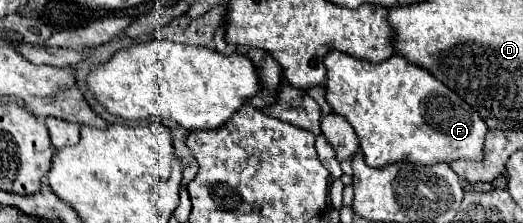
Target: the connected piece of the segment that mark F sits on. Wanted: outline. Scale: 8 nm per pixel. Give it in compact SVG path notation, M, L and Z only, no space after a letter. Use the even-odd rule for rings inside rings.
M336 49L324 57L324 65L328 69L326 99L332 105L332 111L344 115L354 127L360 149L364 151L364 161L370 167L384 167L398 161L418 165L452 163L458 159L480 161L484 157L484 137L488 127L464 99L452 93L452 89L432 77L432 73L428 73L424 67L408 63L402 55L392 55L382 63L372 63L340 53Z

